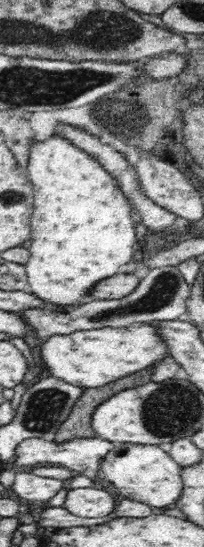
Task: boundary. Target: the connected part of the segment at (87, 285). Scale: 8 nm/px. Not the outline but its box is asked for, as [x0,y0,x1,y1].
[25,135,137,311]

